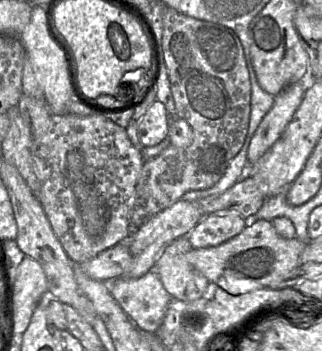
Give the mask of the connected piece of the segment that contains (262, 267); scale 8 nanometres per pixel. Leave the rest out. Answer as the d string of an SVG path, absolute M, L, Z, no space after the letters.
M257 219L237 236L214 247L192 248L186 260L209 282L216 283L228 293L237 295L268 286L276 286L292 276L300 266L301 254L306 243L298 238L286 239L280 236L272 221Z

